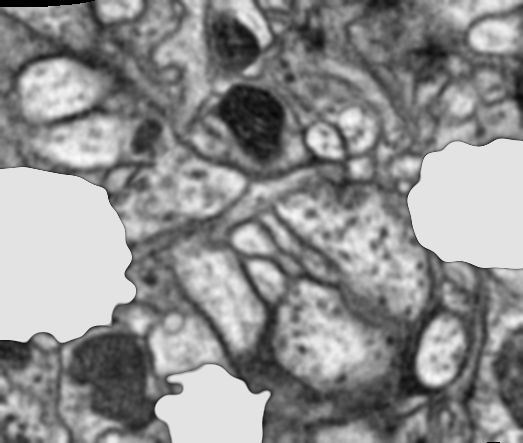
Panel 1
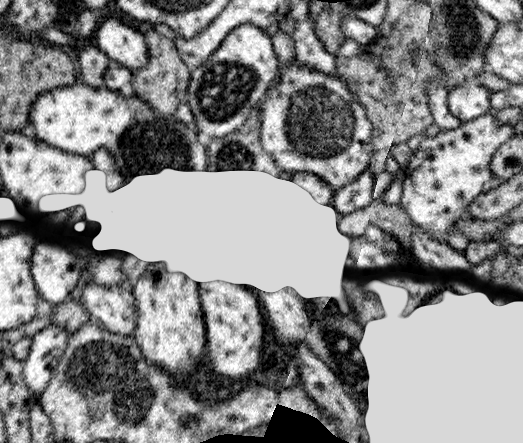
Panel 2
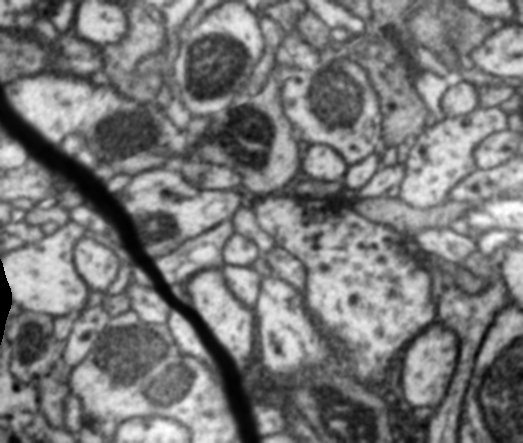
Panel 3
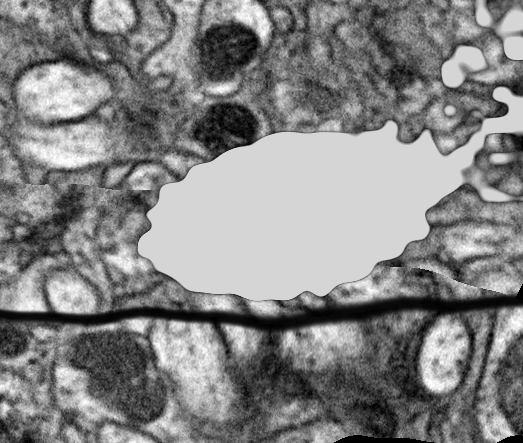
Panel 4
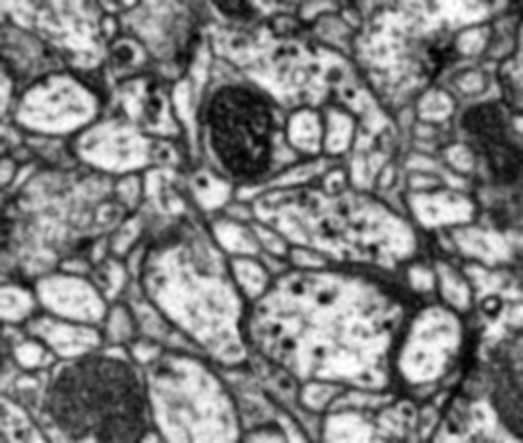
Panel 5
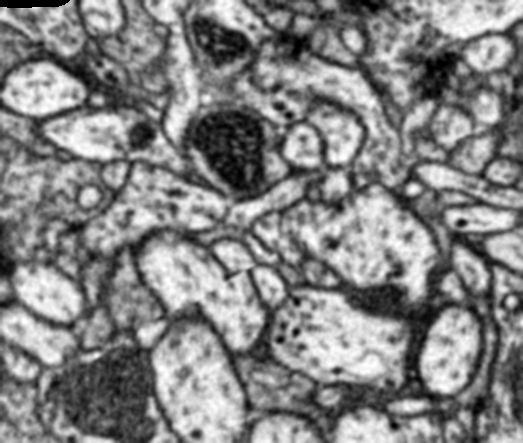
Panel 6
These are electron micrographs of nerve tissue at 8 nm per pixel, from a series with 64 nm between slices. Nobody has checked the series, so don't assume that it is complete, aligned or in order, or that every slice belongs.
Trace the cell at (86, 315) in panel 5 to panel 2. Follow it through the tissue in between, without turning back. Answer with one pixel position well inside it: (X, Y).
(55, 274)

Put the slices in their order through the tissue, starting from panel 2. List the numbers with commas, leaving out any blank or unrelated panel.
2, 3, 4, 1, 6, 5

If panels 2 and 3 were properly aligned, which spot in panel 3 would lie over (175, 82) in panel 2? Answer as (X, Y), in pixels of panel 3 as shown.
(159, 58)

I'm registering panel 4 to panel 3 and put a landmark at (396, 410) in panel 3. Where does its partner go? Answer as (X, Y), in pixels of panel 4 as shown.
(415, 397)

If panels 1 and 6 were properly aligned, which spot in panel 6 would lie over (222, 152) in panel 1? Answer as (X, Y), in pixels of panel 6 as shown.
(200, 176)

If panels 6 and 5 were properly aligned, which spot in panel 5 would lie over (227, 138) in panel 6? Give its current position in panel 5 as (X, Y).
(234, 111)

